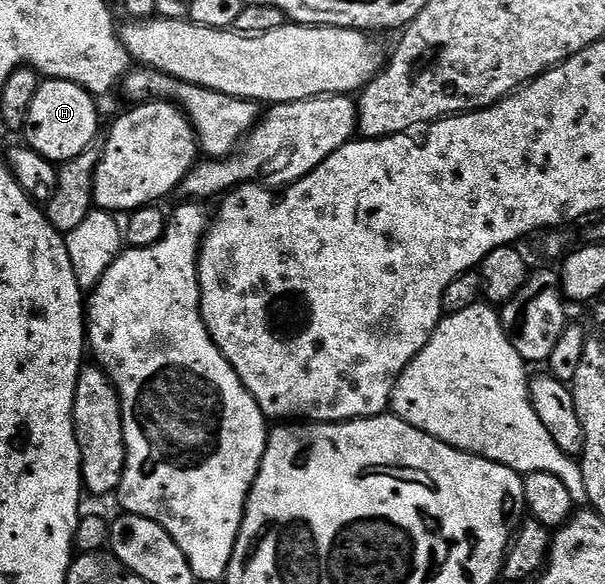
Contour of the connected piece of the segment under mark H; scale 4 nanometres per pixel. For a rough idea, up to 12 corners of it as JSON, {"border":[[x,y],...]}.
{"border":[[43,81],[25,145],[55,164],[91,149],[95,95]]}

